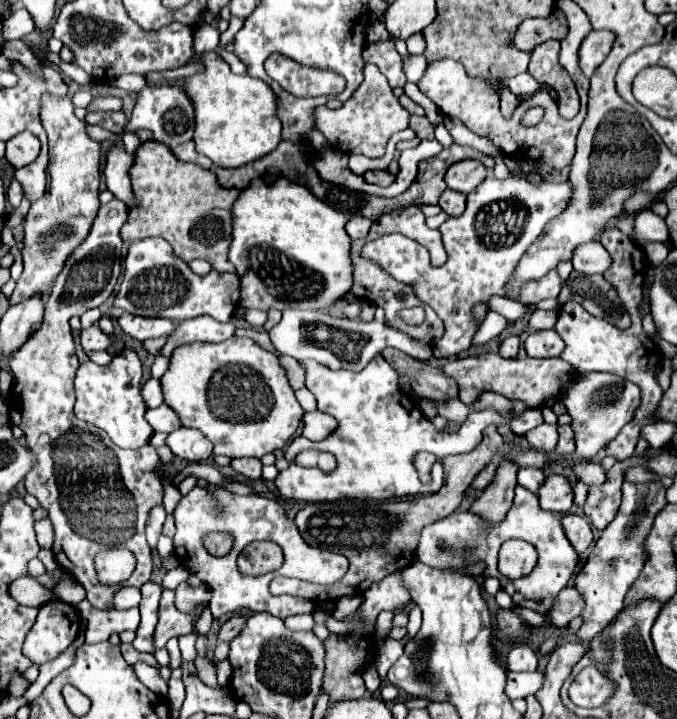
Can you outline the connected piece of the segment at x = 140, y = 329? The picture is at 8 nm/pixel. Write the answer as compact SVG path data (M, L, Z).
M123 312L119 318L117 318L121 330L135 338L135 340L149 340L149 338L159 338L159 336L169 336L175 326L173 322L167 322L167 320L161 320L161 318L139 318L135 314L127 314Z

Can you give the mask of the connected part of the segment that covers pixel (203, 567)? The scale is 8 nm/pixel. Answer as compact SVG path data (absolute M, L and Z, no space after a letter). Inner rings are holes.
M195 486L185 498L181 498L179 506L173 512L177 534L173 538L175 556L181 566L185 566L193 576L197 576L203 584L211 588L209 608L213 618L219 618L229 612L251 610L251 612L269 612L281 620L295 616L295 614L311 614L315 604L311 600L299 596L273 596L269 592L269 582L275 576L293 576L299 580L307 580L313 584L333 584L347 572L347 558L329 550L309 546L293 520L287 518L285 508L265 496L235 496L219 486L209 486L209 490ZM209 534L229 534L233 538L233 548L225 556L213 556L207 552L203 540ZM253 540L271 540L281 546L285 562L279 570L263 574L263 576L243 576L237 568L237 556Z

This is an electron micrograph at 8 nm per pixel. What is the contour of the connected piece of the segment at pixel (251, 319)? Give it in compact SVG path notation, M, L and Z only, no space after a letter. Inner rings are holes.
M247 310L243 318L245 318L245 322L251 324L253 328L259 328L259 330L261 330L263 324L265 324L265 320L267 320L267 314L265 314L265 312L259 312L259 310Z

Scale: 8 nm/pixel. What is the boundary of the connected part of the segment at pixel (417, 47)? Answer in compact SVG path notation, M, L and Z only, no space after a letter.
M415 34L413 38L407 40L407 50L409 54L413 56L421 56L425 52L425 42L423 42L423 36L421 34Z

